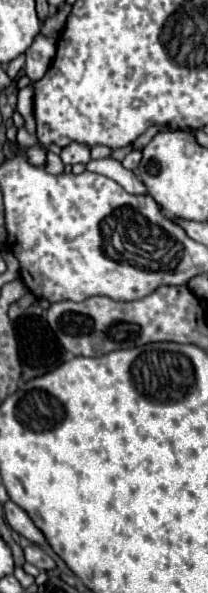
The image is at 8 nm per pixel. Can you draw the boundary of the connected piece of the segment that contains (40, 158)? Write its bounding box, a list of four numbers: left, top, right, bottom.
[24,145,46,167]

